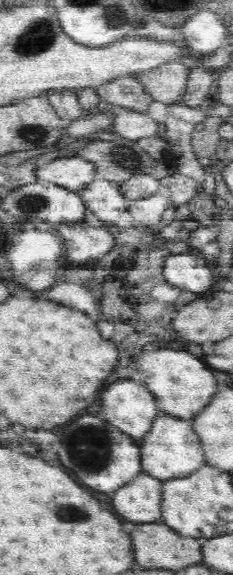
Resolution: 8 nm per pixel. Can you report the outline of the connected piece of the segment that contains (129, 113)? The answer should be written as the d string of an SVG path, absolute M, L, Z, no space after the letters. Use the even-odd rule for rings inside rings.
M118 108L111 130L123 138L138 140L157 135L159 127L160 124L152 120L148 113Z

